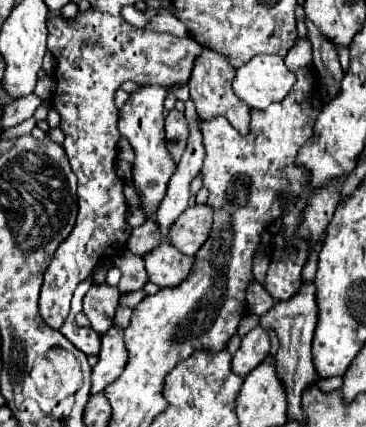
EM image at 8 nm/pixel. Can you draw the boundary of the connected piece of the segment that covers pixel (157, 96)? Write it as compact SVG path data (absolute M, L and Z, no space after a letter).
M143 85L137 91L133 91L127 99L127 103L119 111L119 133L125 137L133 151L135 151L135 163L133 163L133 181L139 191L139 197L143 201L143 211L151 217L159 201L165 195L167 181L171 179L175 171L175 163L171 161L171 155L165 149L165 131L163 131L163 101L169 93L169 87L165 85Z

